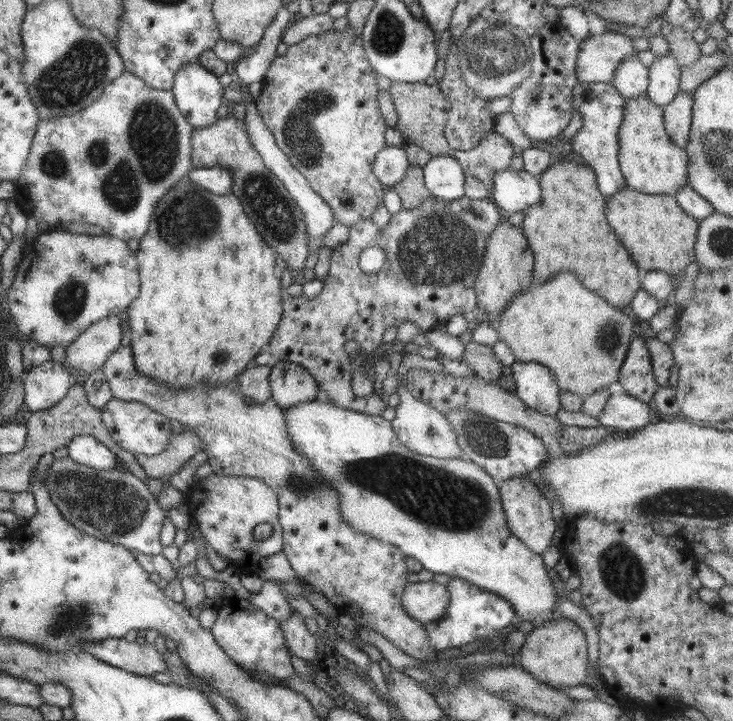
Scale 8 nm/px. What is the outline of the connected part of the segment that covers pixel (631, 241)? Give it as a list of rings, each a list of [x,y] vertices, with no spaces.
[[[625,186],[609,198],[605,218],[640,273],[660,271],[672,278],[695,261],[693,244],[698,222],[681,211],[674,195],[641,194]]]

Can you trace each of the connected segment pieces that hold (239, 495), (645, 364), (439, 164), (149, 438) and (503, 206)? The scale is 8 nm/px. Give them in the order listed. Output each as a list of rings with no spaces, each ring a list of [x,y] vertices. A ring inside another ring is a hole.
[[[211,472],[207,477],[195,482],[186,494],[185,502],[192,518],[197,520],[200,536],[213,548],[218,556],[227,558],[238,575],[253,574],[260,560],[282,551],[282,528],[278,522],[278,500],[273,490],[261,479],[249,477],[229,477]],[[257,524],[269,524],[271,534],[264,540],[253,537]]]
[[[635,335],[630,340],[624,362],[619,367],[616,388],[641,402],[648,403],[657,387],[647,346],[643,339]]]
[[[433,156],[422,167],[423,185],[431,196],[445,202],[463,197],[464,175],[451,156]]]
[[[111,398],[100,409],[100,418],[109,436],[117,446],[131,454],[143,454],[145,458],[161,453],[167,447],[169,437],[173,434],[168,425],[168,419],[153,412],[151,408],[147,408],[141,402],[125,402]]]
[[[507,169],[494,173],[488,199],[496,205],[503,216],[522,213],[529,206],[539,203],[538,178],[521,170]]]

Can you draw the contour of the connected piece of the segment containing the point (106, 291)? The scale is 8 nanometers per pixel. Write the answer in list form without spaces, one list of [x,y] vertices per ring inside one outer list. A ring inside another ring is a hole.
[[[68,230],[41,233],[31,241],[31,250],[23,252],[23,261],[16,267],[13,283],[6,290],[5,313],[19,338],[49,349],[57,344],[67,347],[89,325],[125,311],[129,303],[137,298],[140,288],[137,265],[136,253],[115,236],[74,234]]]

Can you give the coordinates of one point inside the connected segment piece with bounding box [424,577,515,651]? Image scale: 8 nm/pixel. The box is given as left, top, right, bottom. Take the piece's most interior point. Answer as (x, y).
(472, 613)

